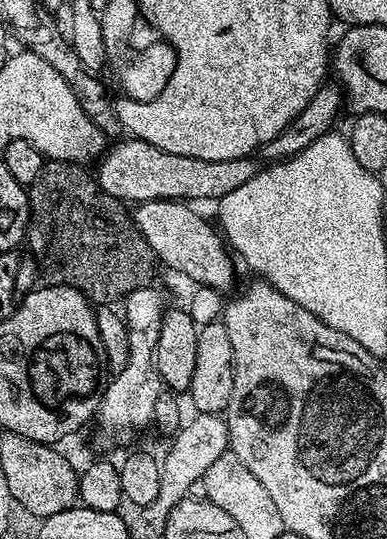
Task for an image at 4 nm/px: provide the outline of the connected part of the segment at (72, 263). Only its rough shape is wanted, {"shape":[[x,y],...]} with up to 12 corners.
{"shape":[[76,163],[28,184],[40,270],[113,305],[152,284],[130,208]]}

